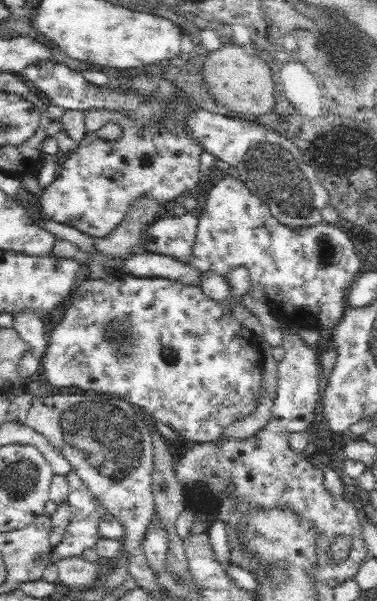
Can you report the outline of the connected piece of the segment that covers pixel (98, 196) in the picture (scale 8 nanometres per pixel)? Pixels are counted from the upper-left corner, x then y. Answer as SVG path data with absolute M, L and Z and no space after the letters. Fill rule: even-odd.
M153 76L120 78L117 82L111 81L110 84L117 89L141 90L144 95L154 95L160 100L174 104L176 119L166 123L164 129L144 129L121 113L105 109L85 111L88 137L83 139L63 163L58 179L44 191L40 203L41 214L46 222L53 220L66 224L95 238L106 237L114 231L127 216L134 201L149 199L157 203L157 208L165 213L184 193L194 194L202 179L199 168L202 148L181 131L181 119L186 113L186 107L189 108L182 99L178 100L179 97L183 97L183 93L177 93L170 81ZM110 121L122 127L122 135L116 141L102 140L95 133Z

